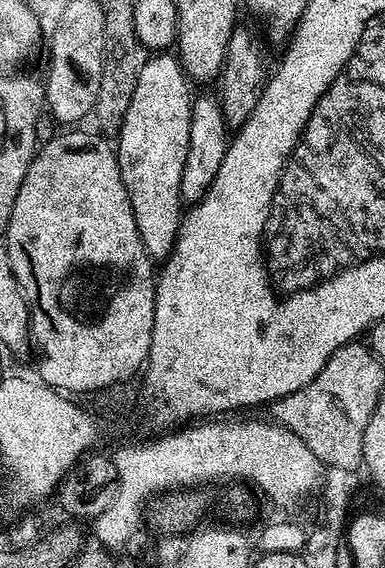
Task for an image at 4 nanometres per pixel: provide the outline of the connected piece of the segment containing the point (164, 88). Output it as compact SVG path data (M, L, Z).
M159 51L148 56L141 75L137 75L137 88L129 102L129 111L117 131L117 156L121 179L133 207L133 219L137 219L137 231L145 251L153 259L166 259L175 250L175 240L179 234L181 220L181 171L185 167L185 155L189 155L189 119L193 100L192 82L189 80L178 56L167 51Z

